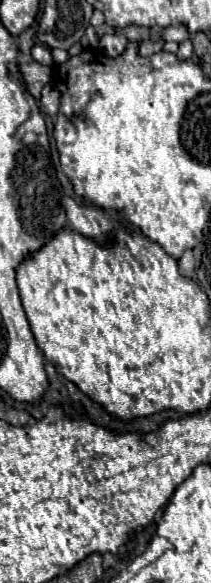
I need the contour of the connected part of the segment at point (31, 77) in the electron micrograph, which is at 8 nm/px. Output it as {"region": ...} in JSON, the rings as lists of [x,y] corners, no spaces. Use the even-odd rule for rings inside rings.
{"region":[[[30,61],[30,63],[24,63],[24,65],[18,65],[18,69],[22,73],[22,79],[24,79],[30,95],[34,99],[40,99],[42,87],[50,81],[50,67],[40,65],[36,61]]]}

